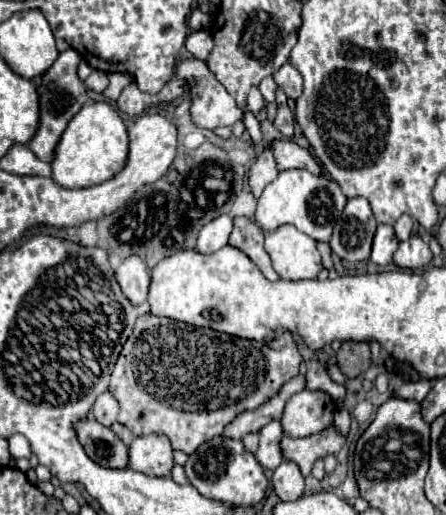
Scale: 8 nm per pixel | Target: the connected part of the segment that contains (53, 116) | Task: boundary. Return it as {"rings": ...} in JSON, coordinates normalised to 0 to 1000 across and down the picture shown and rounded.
{"rings":[[[152,93],[148,101],[139,101],[130,109],[130,117],[117,124],[117,132],[94,148],[85,175],[90,175],[90,217],[94,217],[94,233],[90,233],[90,249],[81,256],[81,264],[67,272],[63,287],[94,311],[94,315],[117,315],[121,311],[121,291],[135,276],[135,264],[143,260],[152,237],[179,217],[179,210],[197,198],[193,186],[193,171],[184,163],[184,155],[170,144],[170,132],[179,124],[179,105],[166,93]]]}

